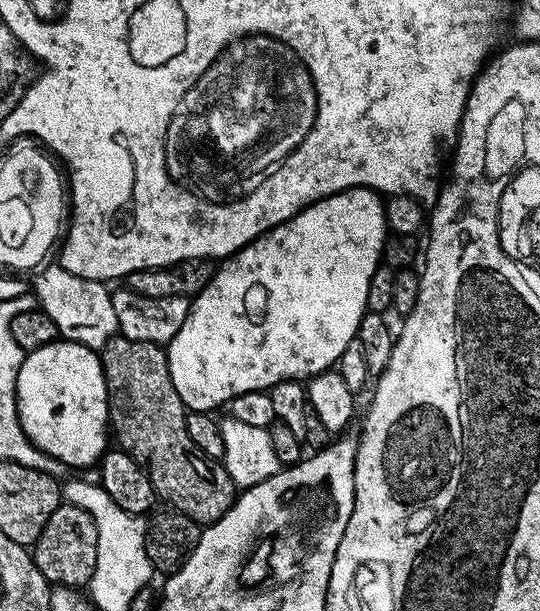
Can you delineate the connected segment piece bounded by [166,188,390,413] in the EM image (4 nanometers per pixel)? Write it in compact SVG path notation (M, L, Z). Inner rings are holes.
M347 188L344 192L314 202L309 208L303 208L288 223L269 228L263 236L247 244L233 256L227 257L217 267L212 281L191 301L186 322L182 322L182 330L178 330L178 334L174 334L174 338L166 346L170 378L174 382L174 390L178 390L182 398L185 409L211 413L216 410L212 408L223 409L234 398L238 398L238 394L268 392L275 384L283 380L304 382L320 372L329 371L339 361L342 350L346 350L346 346L350 346L350 342L356 338L360 320L368 311L366 294L370 294L370 278L374 278L374 270L382 264L384 241L390 235L388 223L384 217L384 205L385 201L381 193L374 192L371 188Z

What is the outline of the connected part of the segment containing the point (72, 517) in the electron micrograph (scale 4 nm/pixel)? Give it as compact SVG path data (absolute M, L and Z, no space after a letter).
M61 502L58 510L50 514L50 522L42 526L36 543L31 545L32 561L42 570L49 585L83 589L91 582L98 562L98 527L94 518L77 505Z

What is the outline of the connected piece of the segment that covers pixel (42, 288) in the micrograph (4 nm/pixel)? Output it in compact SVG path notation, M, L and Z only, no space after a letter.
M56 262L50 264L39 269L40 277L34 288L40 311L54 318L56 331L65 341L93 350L103 348L105 342L118 332L112 292L104 289L107 287L99 280L87 280L78 274L70 274L70 270L60 267Z

